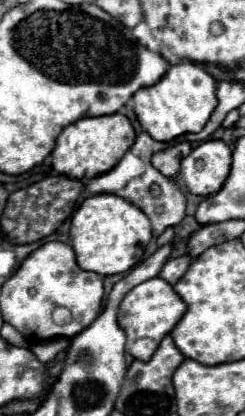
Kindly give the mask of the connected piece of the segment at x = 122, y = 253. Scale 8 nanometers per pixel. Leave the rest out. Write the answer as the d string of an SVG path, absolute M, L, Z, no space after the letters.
M100 193L84 199L72 215L70 241L76 253L76 261L84 271L92 271L102 277L124 273L138 265L144 257L144 249L150 237L152 227L148 217L138 207L114 193Z

